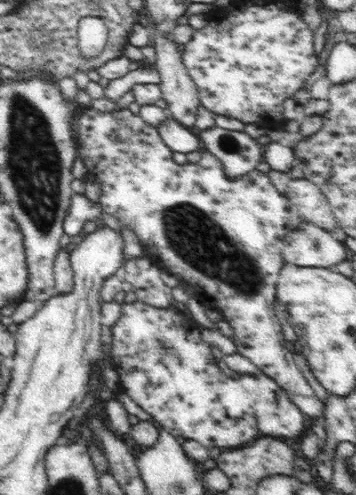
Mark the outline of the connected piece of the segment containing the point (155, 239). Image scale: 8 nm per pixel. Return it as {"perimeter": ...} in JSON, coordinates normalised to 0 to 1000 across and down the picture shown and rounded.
{"perimeter":[[[360,216],[343,220],[326,218],[320,224],[309,226],[275,226],[275,222],[258,218],[236,218],[222,234],[213,285],[225,291],[225,299],[219,299],[219,319],[233,323],[244,343],[244,362],[256,360],[281,372],[284,392],[275,410],[281,410],[289,428],[326,438],[340,457],[368,465],[402,493],[410,515],[455,545],[520,568],[548,594],[548,600],[565,606],[579,622],[601,624],[626,638],[629,648],[652,663],[649,683],[657,687],[671,715],[691,719],[691,723],[719,737],[719,741],[730,743],[730,749],[736,749],[742,758],[775,770],[801,788],[801,794],[812,800],[817,810],[860,836],[860,840],[871,840],[885,853],[907,855],[913,812],[904,812],[888,800],[882,786],[871,780],[871,774],[860,768],[860,762],[848,756],[837,737],[831,737],[831,729],[826,729],[829,711],[817,707],[817,697],[798,685],[792,661],[767,624],[767,612],[775,604],[775,566],[781,566],[781,554],[787,554],[792,537],[798,537],[798,519],[787,513],[787,501],[801,497],[803,473],[820,463],[831,463],[848,448],[848,440],[834,420],[812,406],[812,400],[798,392],[787,392],[775,380],[770,380],[758,358],[747,349],[736,349],[716,339],[697,347],[697,352],[680,352],[680,356],[643,356],[632,345],[626,327],[607,313],[590,311],[584,305],[573,305],[565,311],[562,323],[551,329],[531,327],[514,333],[494,329],[483,321],[486,305],[461,291],[444,261],[410,248],[393,232],[374,230]]]}

